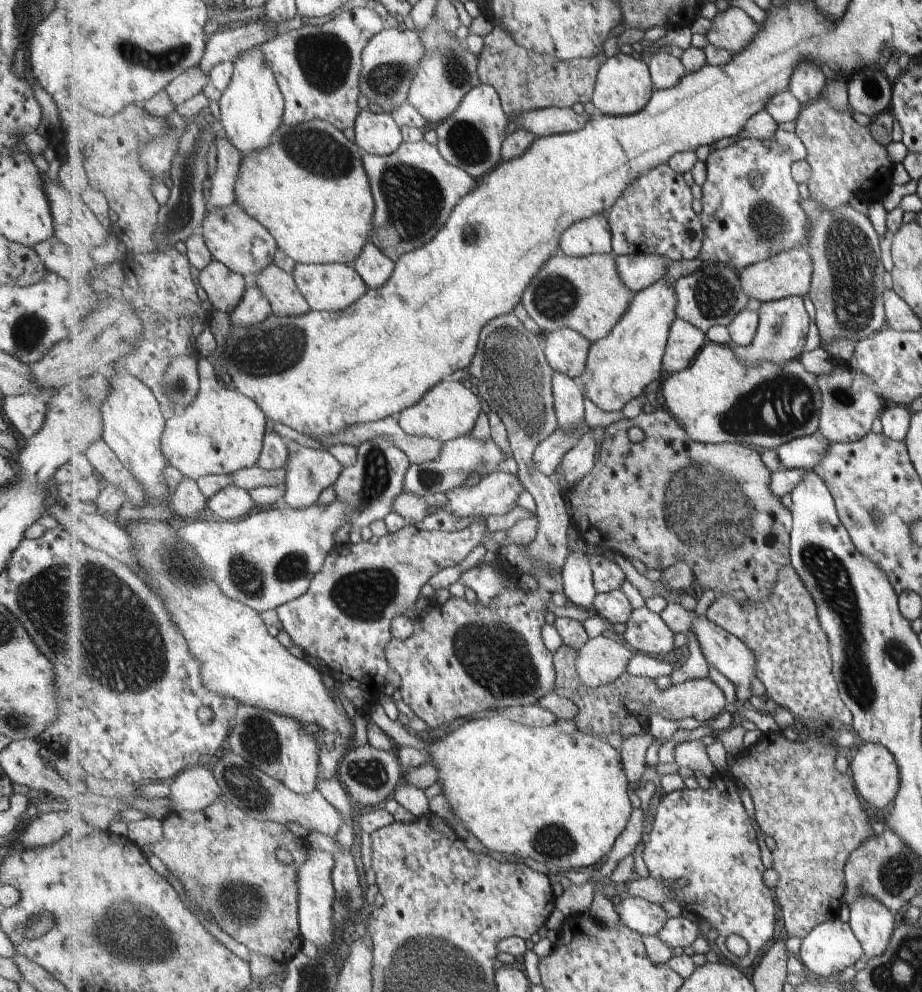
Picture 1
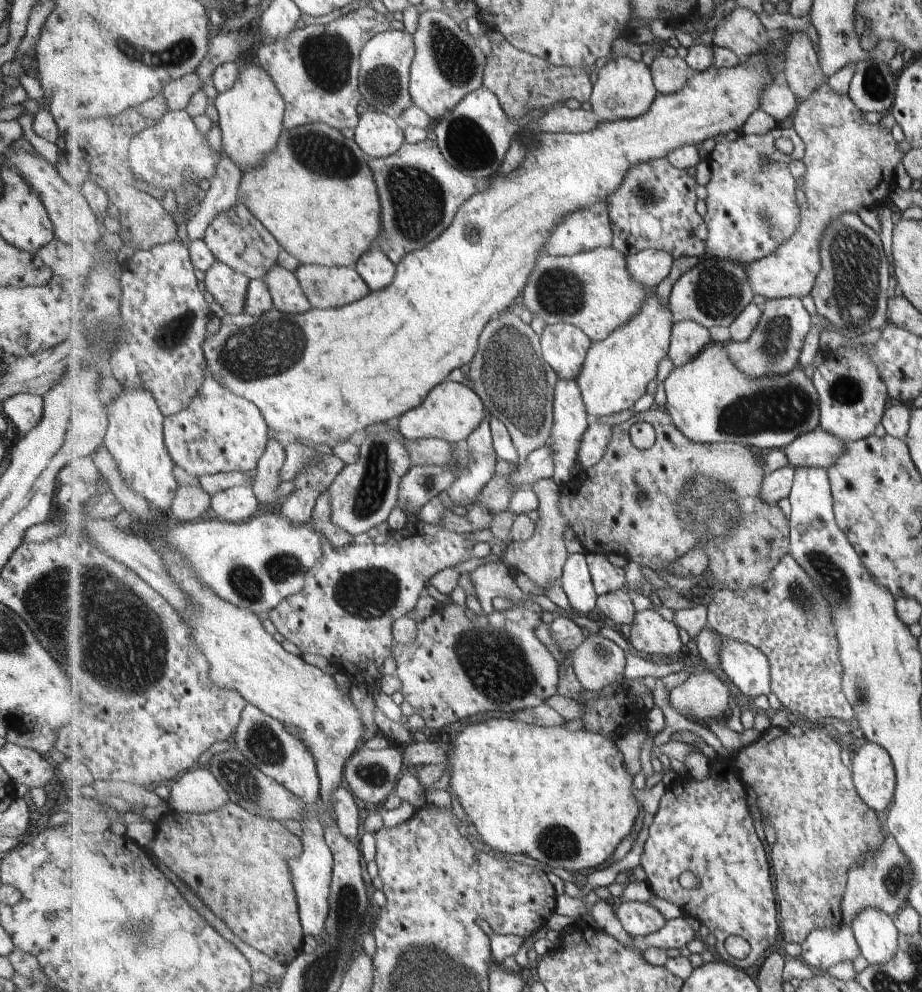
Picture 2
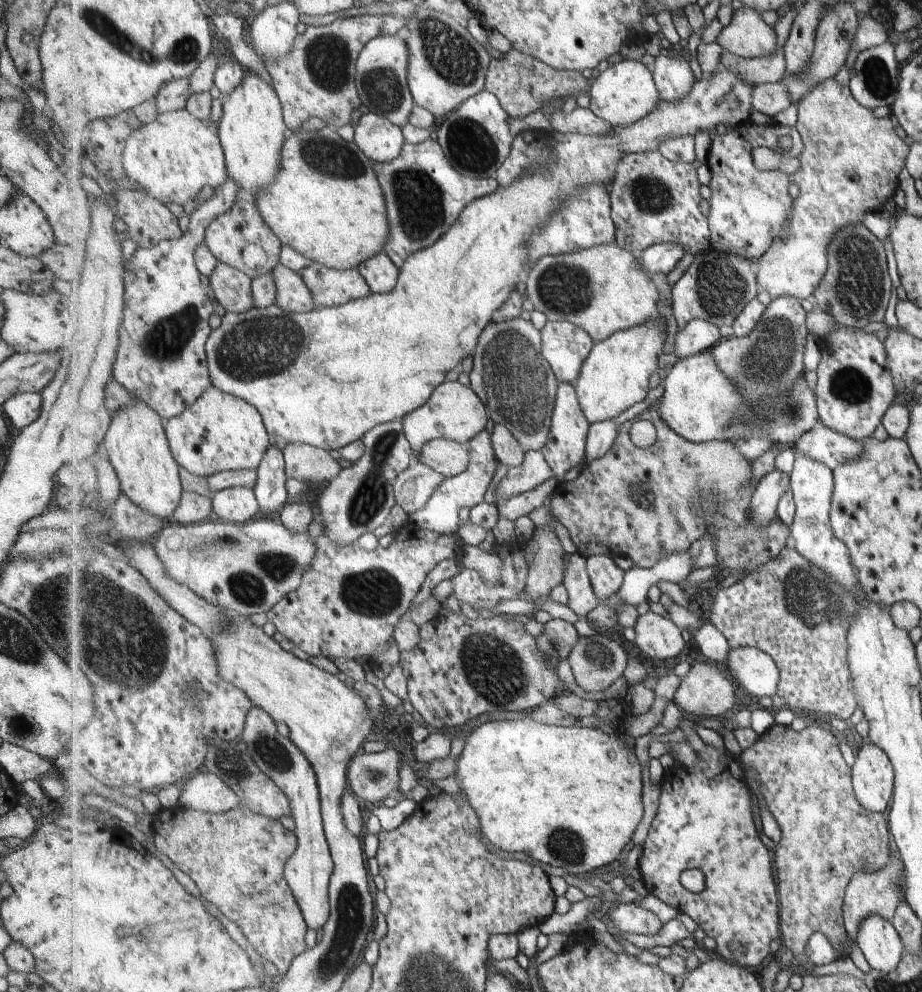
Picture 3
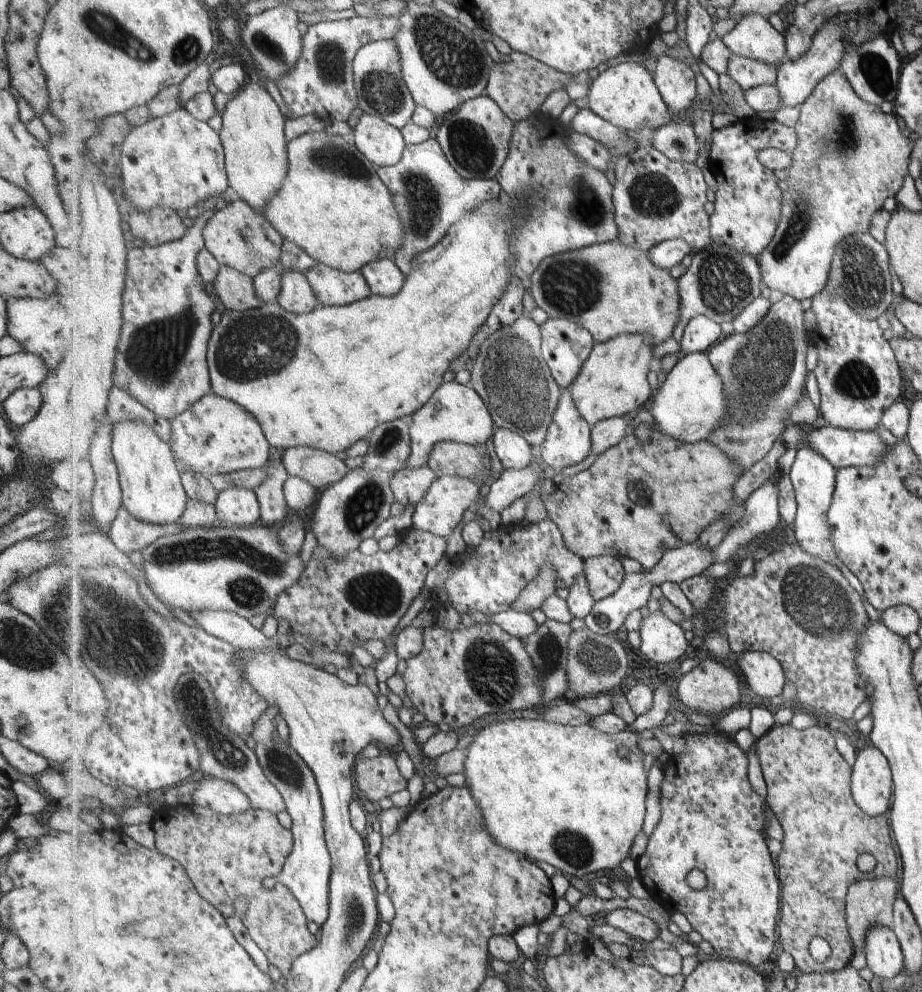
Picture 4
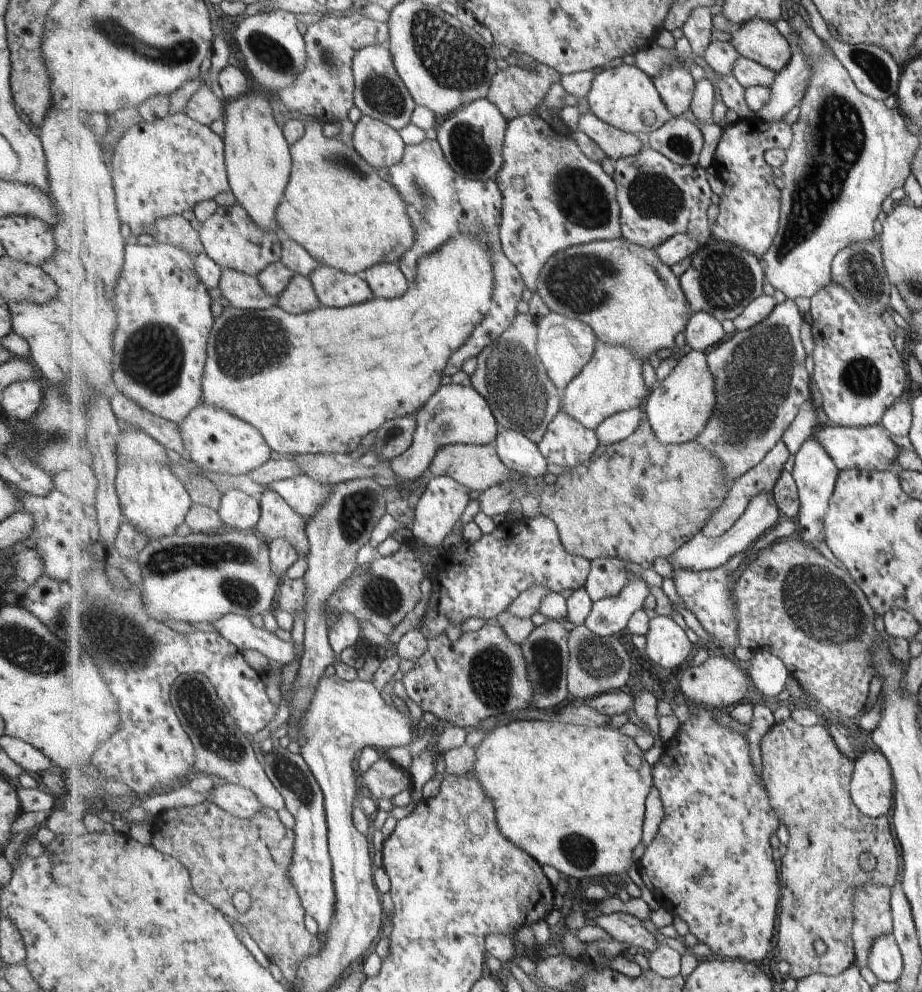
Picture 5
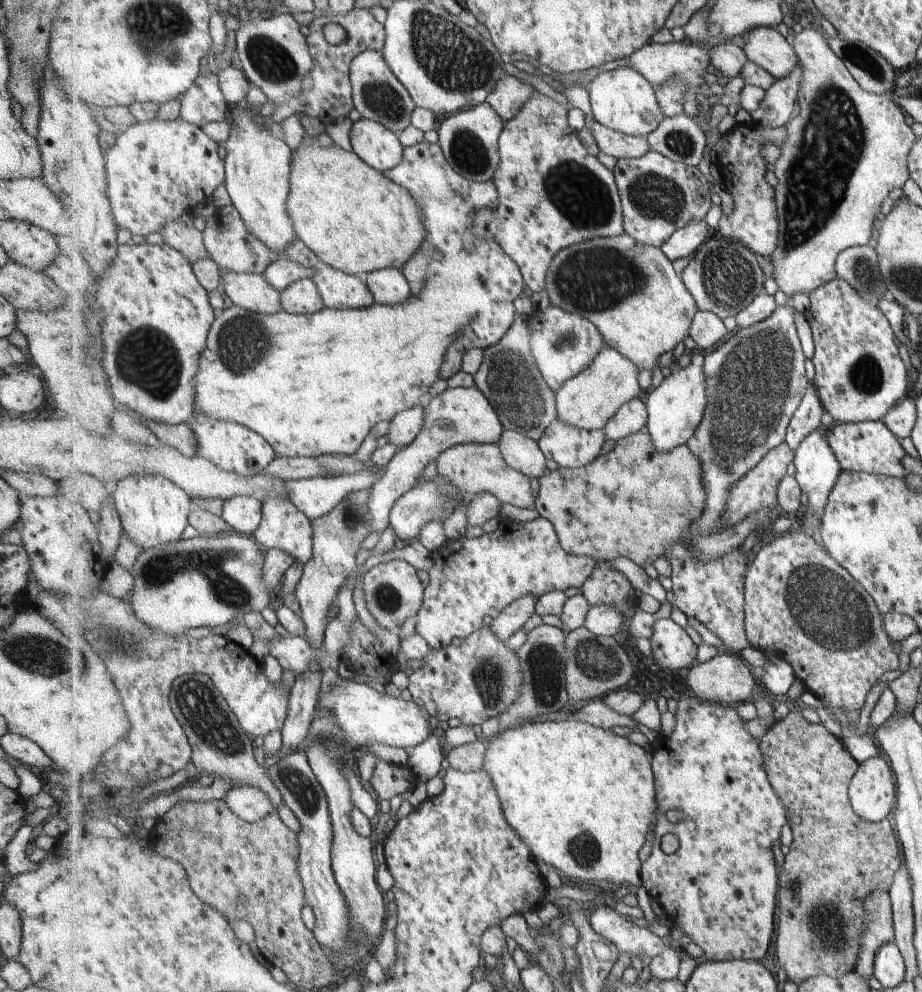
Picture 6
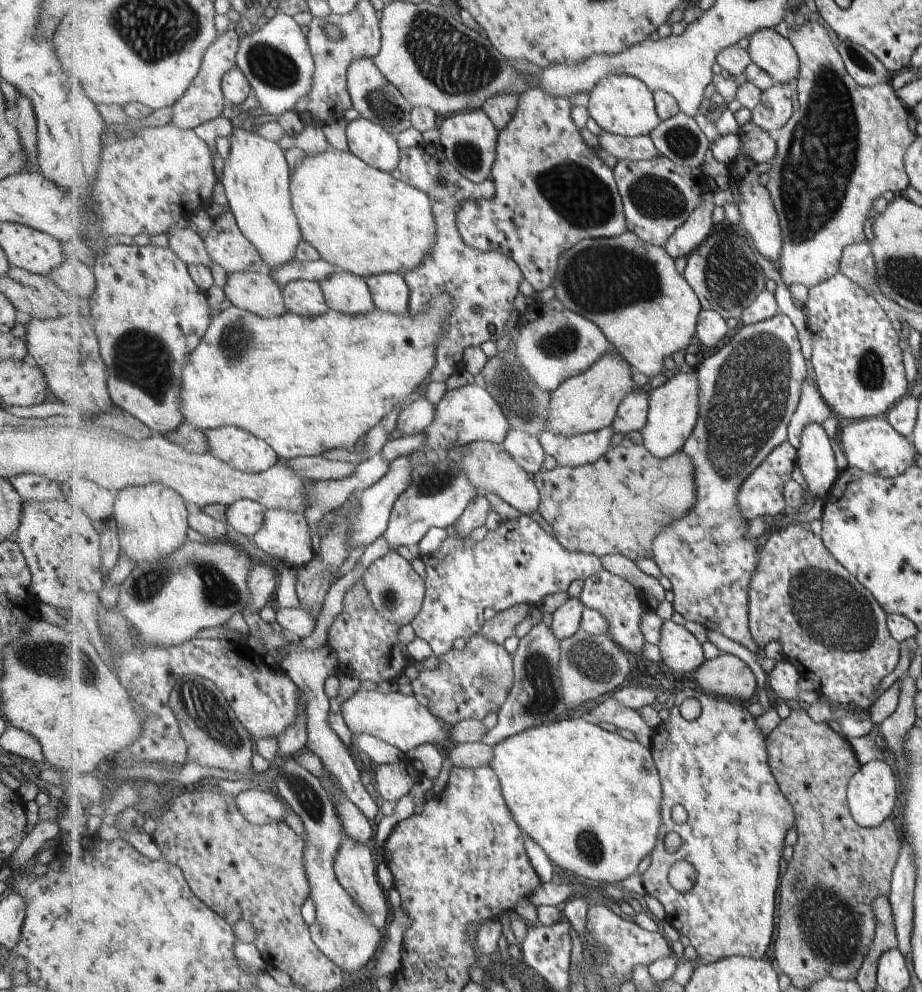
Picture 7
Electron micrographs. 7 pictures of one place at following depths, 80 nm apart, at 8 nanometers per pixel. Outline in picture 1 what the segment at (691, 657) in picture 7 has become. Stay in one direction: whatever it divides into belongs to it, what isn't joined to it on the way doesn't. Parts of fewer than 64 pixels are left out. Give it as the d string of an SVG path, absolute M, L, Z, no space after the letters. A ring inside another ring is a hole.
M645 606L631 613L623 639L635 650L647 654L667 654L676 648L672 628L660 613Z

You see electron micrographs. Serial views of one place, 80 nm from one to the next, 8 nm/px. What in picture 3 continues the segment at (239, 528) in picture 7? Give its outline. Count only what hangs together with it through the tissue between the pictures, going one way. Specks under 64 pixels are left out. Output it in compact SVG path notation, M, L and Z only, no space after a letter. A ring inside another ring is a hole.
M228 487L212 495L214 512L223 521L246 523L262 515L261 505L254 489Z

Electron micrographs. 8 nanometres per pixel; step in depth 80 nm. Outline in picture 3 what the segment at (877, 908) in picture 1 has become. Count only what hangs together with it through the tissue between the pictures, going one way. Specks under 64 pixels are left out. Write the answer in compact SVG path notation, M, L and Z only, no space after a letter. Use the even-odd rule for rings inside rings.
M873 915L860 926L856 940L868 964L883 972L893 972L905 952L904 942L891 920Z

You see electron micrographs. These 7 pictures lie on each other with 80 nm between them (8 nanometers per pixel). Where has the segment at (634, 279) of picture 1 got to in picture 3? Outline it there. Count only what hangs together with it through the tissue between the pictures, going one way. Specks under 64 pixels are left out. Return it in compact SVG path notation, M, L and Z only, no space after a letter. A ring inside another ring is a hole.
M660 242L647 246L639 254L641 266L650 275L669 274L685 254L685 248L676 242Z

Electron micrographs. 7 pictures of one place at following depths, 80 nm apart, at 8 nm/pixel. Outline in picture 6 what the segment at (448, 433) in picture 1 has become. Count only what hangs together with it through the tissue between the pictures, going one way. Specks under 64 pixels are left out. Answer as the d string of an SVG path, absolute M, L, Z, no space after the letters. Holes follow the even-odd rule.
M477 386L447 388L425 403L426 419L416 440L399 450L387 465L386 473L373 486L368 507L372 514L371 532L383 532L390 526L390 512L399 498L413 490L427 464L436 461L447 449L471 443L498 443L505 430L499 412Z

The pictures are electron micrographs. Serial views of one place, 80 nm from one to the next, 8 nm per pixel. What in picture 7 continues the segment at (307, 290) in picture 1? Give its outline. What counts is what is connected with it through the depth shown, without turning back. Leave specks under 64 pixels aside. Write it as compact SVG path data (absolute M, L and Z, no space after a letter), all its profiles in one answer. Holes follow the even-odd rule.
M337 268L319 284L330 309L352 315L366 315L377 309L365 277Z

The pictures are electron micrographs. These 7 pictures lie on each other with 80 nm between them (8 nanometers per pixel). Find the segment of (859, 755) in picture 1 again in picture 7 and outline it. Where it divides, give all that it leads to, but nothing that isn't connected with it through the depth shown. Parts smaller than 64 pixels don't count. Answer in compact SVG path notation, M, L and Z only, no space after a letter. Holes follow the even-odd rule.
M872 760L862 765L861 770L853 776L848 784L848 805L853 818L862 827L876 827L897 813L896 804L899 797L897 777L893 768L883 760Z

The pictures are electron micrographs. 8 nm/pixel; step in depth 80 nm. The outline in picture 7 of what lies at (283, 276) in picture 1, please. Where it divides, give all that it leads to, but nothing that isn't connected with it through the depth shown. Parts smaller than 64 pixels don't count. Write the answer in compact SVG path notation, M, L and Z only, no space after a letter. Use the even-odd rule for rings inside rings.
M295 281L283 289L287 308L292 313L304 317L318 317L330 309L317 281Z

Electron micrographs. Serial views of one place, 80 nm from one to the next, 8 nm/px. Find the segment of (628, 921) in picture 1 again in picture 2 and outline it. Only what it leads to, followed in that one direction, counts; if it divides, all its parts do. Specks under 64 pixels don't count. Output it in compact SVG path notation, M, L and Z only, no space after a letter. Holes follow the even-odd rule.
M623 901L617 914L625 930L636 939L659 932L666 921L665 916L655 906L643 901Z

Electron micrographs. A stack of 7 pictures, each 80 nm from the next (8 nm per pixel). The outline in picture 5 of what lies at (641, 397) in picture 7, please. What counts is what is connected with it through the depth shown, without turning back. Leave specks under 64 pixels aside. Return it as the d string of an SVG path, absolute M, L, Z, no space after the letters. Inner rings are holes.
M645 407L623 411L606 418L595 430L599 435L600 444L607 448L629 438L639 428L643 420Z

